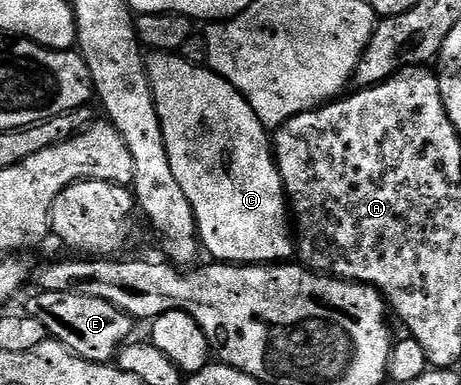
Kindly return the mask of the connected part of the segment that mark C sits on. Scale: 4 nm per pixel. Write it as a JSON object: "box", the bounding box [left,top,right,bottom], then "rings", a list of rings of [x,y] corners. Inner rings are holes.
{"box":[146,52,296,264],"rings":[[[155,52],[146,60],[146,73],[150,79],[150,89],[154,95],[154,105],[156,114],[160,118],[160,126],[164,134],[166,143],[166,153],[168,162],[172,166],[172,174],[184,190],[184,198],[194,211],[194,224],[198,228],[198,240],[206,247],[207,257],[224,264],[276,264],[286,262],[295,255],[296,249],[292,239],[292,224],[288,219],[288,205],[286,202],[286,191],[282,189],[282,179],[278,173],[278,165],[274,162],[274,153],[272,151],[272,140],[268,135],[268,130],[256,118],[252,106],[238,91],[233,88],[222,76],[218,76],[209,67],[199,66],[197,63],[190,63],[178,54],[172,52]]]}

